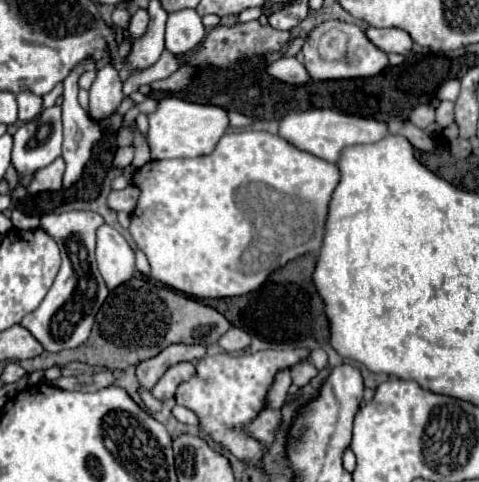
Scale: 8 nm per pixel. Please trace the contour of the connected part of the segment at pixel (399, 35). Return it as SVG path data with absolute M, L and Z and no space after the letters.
M367 28L367 38L387 54L389 52L407 54L411 50L411 46L413 46L413 38L401 28L385 28L385 30Z

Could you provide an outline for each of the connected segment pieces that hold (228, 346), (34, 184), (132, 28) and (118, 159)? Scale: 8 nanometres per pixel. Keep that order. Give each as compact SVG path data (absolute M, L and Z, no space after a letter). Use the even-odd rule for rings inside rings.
M231 326L221 338L219 338L219 346L227 352L239 352L239 350L245 350L247 346L251 344L251 338L245 330L241 328L235 328Z
M57 158L53 164L45 166L45 170L39 170L29 182L29 194L37 194L37 192L45 192L45 190L59 190L63 170L65 170L65 162L61 162L61 158Z
M137 10L129 22L129 36L131 36L131 42L141 38L147 30L147 12L145 10Z
M127 146L127 148L119 148L115 158L113 158L113 166L119 168L119 170L125 170L131 166L131 160L133 160L133 148Z

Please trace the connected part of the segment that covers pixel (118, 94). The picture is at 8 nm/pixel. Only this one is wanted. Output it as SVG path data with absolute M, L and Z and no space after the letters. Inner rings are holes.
M105 64L97 70L97 78L89 88L89 112L93 120L109 118L123 100L121 78L113 64Z

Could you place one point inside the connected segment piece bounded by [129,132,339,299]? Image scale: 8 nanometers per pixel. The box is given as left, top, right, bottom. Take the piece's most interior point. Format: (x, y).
(186, 222)

